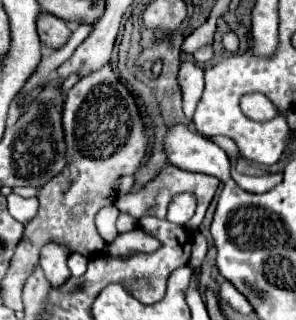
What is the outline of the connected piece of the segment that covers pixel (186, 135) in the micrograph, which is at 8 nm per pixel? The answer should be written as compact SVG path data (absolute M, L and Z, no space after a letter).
M184 123L168 127L164 137L168 161L186 171L202 171L214 177L230 177L230 161L226 153L210 139L194 133Z

